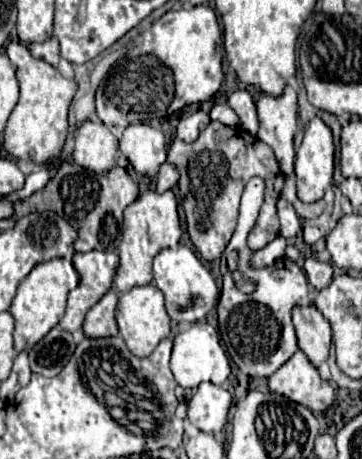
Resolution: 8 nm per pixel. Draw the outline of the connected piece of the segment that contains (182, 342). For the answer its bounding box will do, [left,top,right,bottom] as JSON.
[170,322,230,390]

